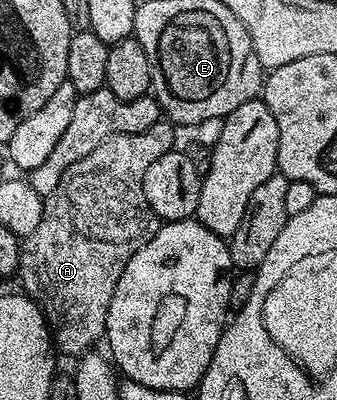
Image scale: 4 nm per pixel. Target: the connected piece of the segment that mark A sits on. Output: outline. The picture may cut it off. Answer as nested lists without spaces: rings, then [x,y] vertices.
[[[162,119],[151,127],[147,127],[147,131],[114,133],[111,139],[99,143],[99,147],[95,147],[95,151],[91,151],[91,155],[79,159],[79,163],[75,163],[75,167],[67,167],[67,175],[63,175],[63,179],[59,179],[59,187],[55,187],[55,191],[51,191],[51,195],[44,198],[42,219],[39,221],[38,227],[20,242],[19,278],[21,277],[22,285],[20,288],[25,296],[41,308],[58,354],[66,353],[67,356],[73,357],[72,359],[80,358],[96,346],[93,344],[97,340],[100,342],[104,338],[107,327],[107,311],[111,307],[111,295],[115,295],[115,283],[119,283],[119,275],[123,275],[123,267],[127,267],[127,259],[131,259],[131,255],[135,255],[135,251],[139,251],[139,247],[143,247],[143,243],[150,241],[157,233],[159,218],[153,214],[143,195],[143,175],[147,175],[147,167],[151,167],[151,163],[155,163],[155,159],[159,159],[159,155],[167,155],[174,148],[172,128],[174,129],[174,126],[168,120]]]

